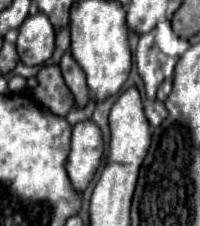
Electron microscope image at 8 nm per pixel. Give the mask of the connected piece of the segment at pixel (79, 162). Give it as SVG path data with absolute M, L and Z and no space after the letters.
M93 120L77 122L73 126L71 152L67 160L67 174L77 190L85 190L97 172L103 156L103 134Z

